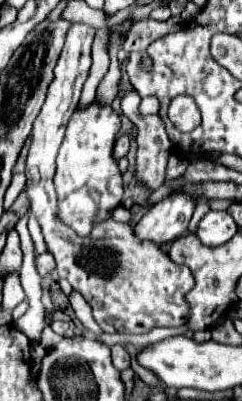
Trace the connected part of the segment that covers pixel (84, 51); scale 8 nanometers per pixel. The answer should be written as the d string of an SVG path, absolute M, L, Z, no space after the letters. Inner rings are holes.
M72 23L66 31L64 49L54 69L54 81L34 121L32 145L28 147L26 197L30 211L42 227L48 251L56 259L58 275L68 279L70 285L86 297L104 333L148 333L154 327L182 327L188 317L186 293L194 287L194 277L186 265L176 265L150 241L138 241L128 223L106 219L96 223L88 237L80 237L58 217L58 197L54 189L56 155L90 71L92 41L94 27L86 23Z

